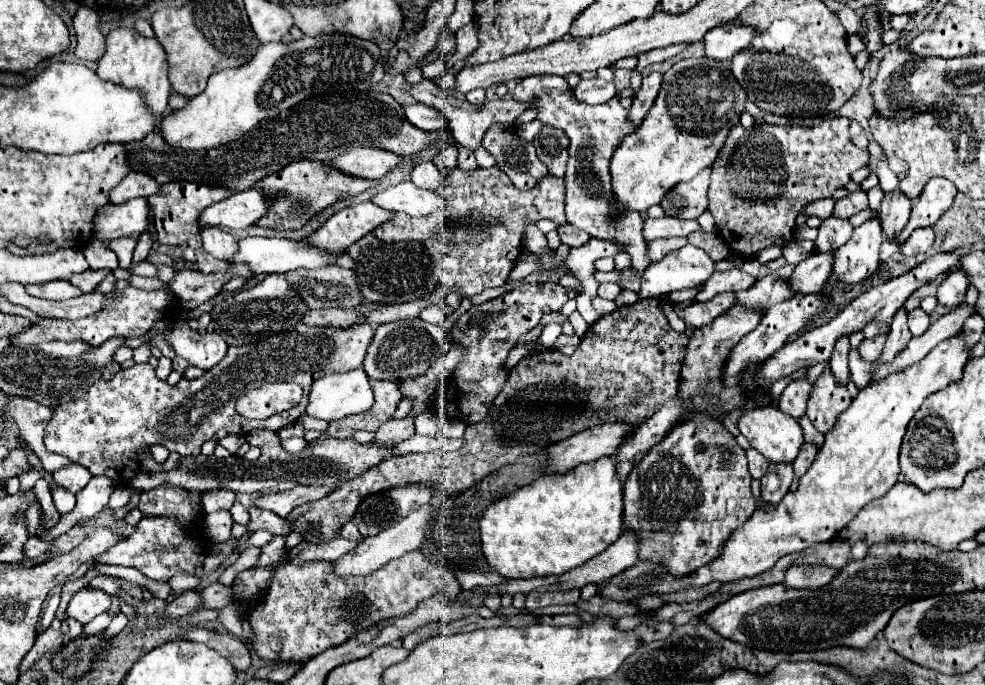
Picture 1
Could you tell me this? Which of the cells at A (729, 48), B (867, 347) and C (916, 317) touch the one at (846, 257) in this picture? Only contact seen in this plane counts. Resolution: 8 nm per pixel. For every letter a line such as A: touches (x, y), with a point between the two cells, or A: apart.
A: apart
B: apart
C: apart

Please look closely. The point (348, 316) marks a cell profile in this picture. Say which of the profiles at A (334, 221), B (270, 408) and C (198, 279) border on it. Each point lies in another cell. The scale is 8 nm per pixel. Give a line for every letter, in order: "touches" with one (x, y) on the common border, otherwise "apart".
A: apart
B: apart
C: apart

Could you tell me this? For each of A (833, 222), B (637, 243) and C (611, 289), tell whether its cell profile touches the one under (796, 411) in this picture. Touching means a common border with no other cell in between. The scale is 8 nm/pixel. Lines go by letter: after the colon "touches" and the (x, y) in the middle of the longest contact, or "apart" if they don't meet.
A: apart
B: apart
C: apart

